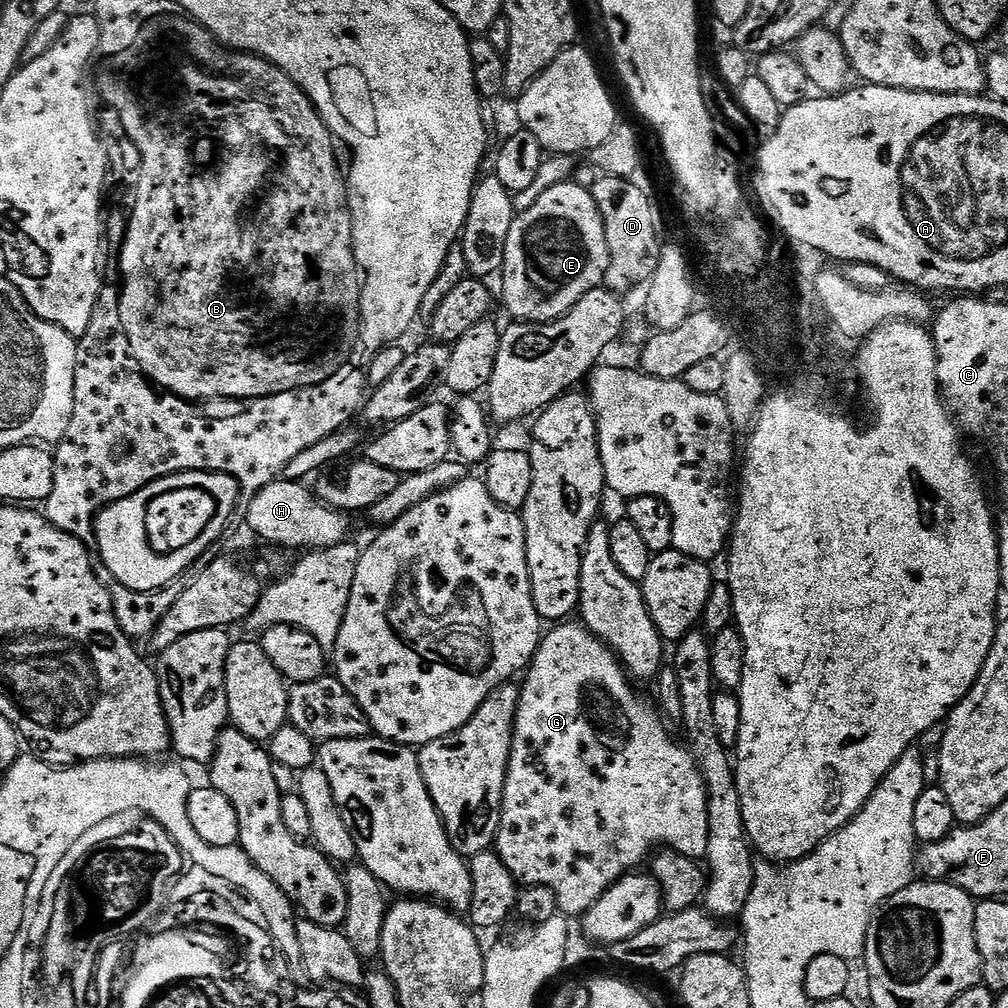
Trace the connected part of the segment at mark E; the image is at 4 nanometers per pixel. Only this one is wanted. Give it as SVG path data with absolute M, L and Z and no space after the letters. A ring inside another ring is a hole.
M556 184L553 188L548 188L524 213L522 211L515 217L513 225L510 227L509 238L506 239L505 260L502 269L504 276L504 304L508 307L511 319L525 324L549 324L552 320L560 320L577 304L590 290L601 287L604 284L604 275L610 266L610 246L606 246L606 230L602 222L602 214L594 202L591 191L580 184Z

